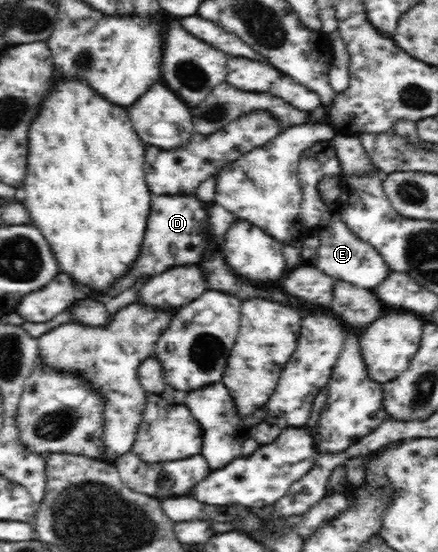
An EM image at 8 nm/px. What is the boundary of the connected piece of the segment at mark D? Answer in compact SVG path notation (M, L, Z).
M194 194L152 195L150 211L147 220L147 231L141 245L139 259L133 263L133 269L121 279L113 283L107 297L133 287L139 275L157 275L175 265L191 265L198 263L205 253L206 238L204 231L209 225L209 203L201 202Z

